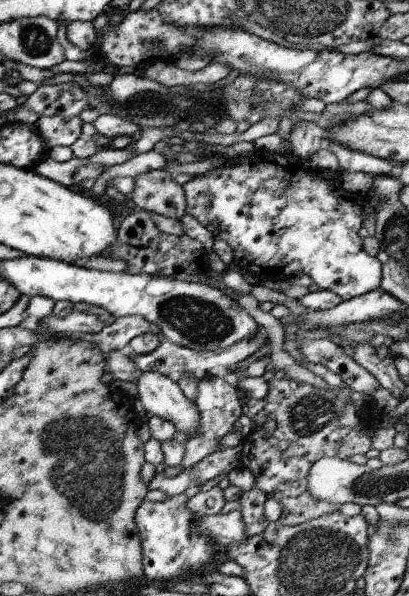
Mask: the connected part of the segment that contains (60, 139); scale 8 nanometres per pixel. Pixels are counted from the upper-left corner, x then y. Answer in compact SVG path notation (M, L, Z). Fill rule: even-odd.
M50 116L39 117L33 126L49 149L54 146L70 147L81 135L81 124L78 116Z

